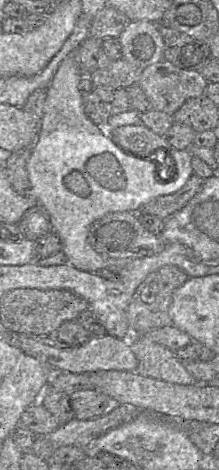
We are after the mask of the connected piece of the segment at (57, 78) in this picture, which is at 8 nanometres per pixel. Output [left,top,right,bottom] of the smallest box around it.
[26,52,193,272]

